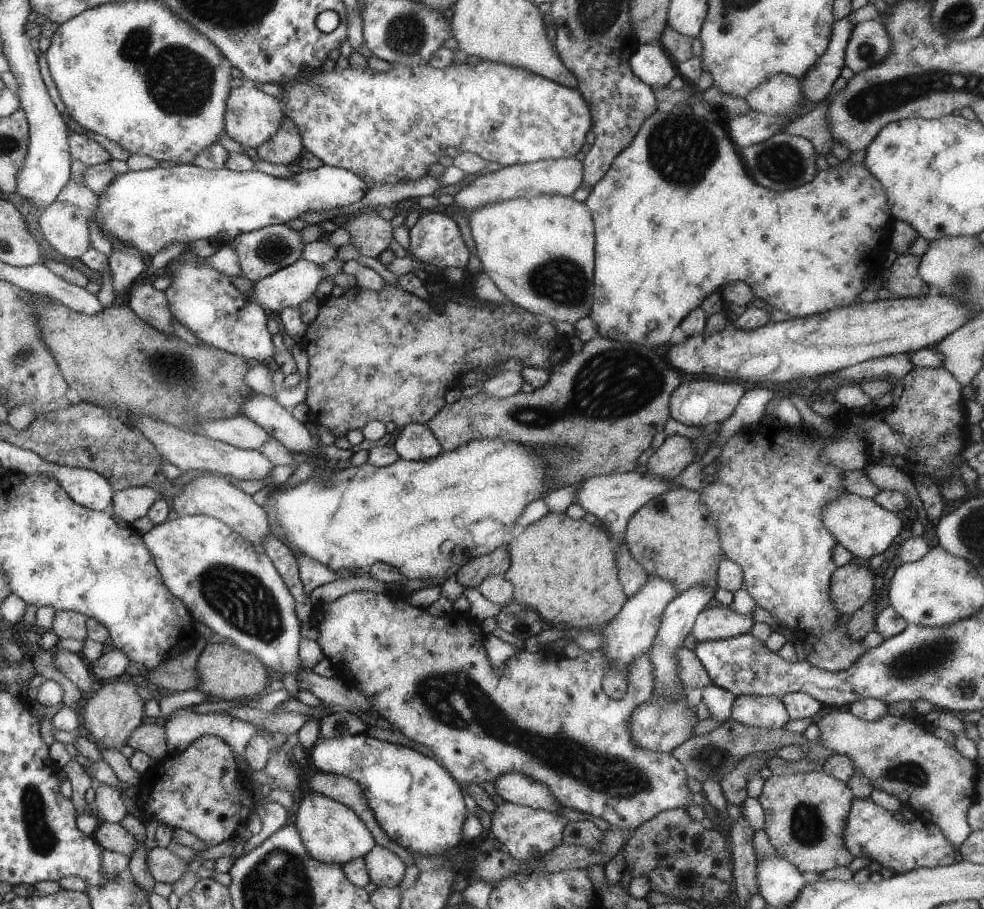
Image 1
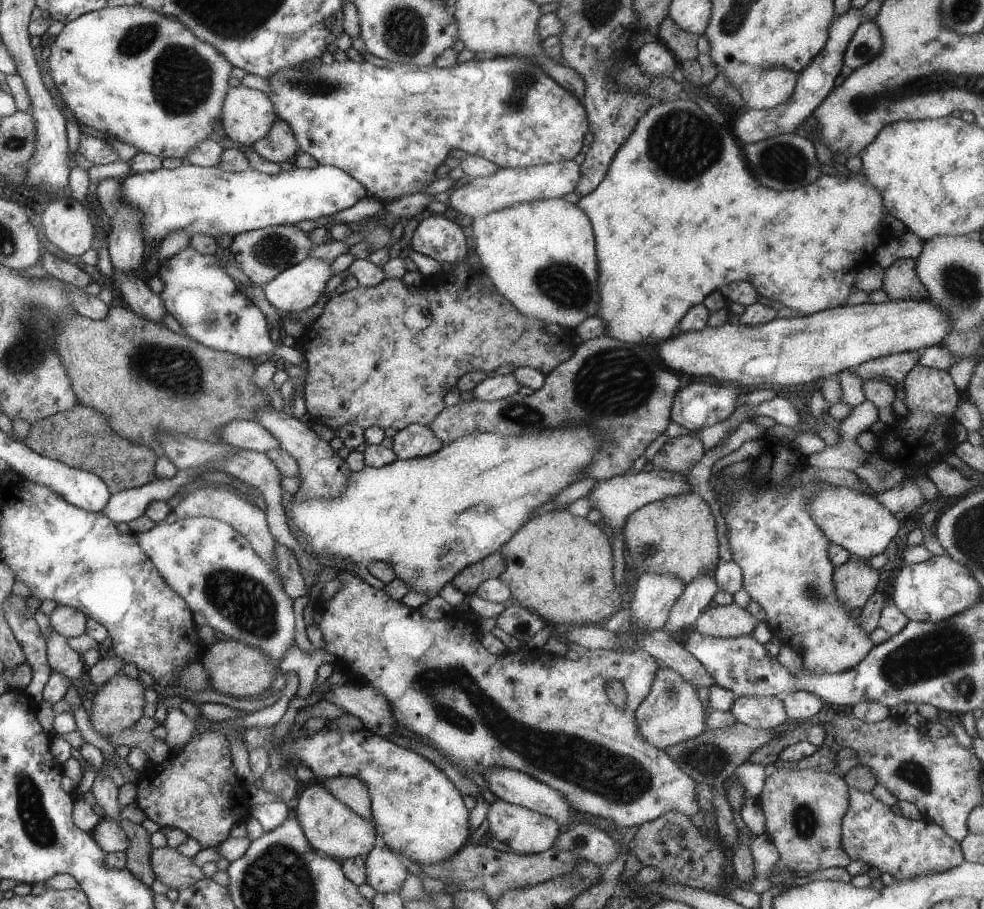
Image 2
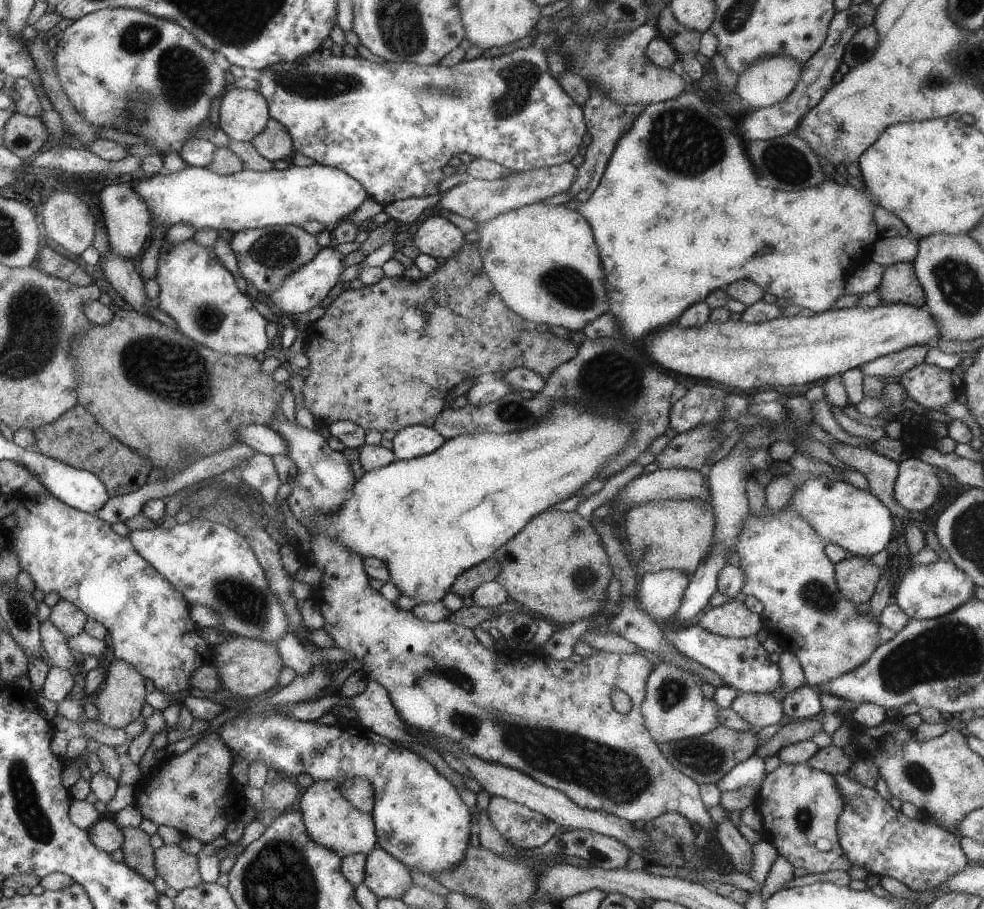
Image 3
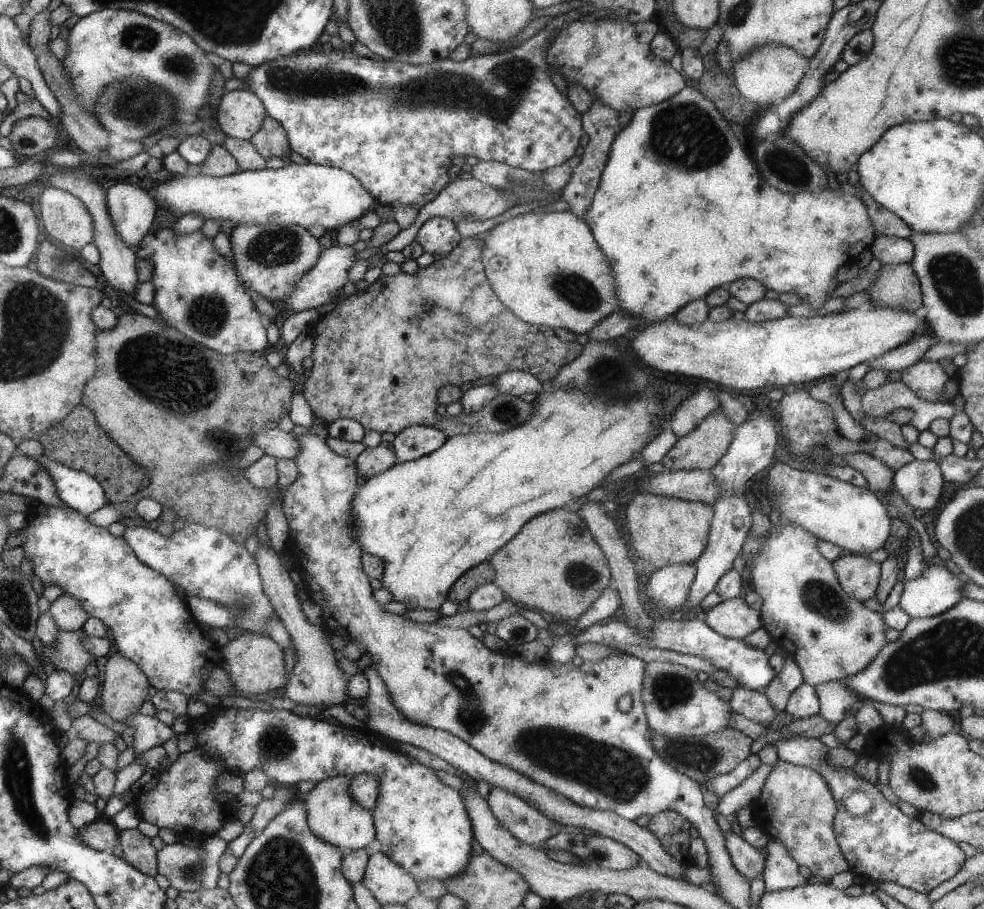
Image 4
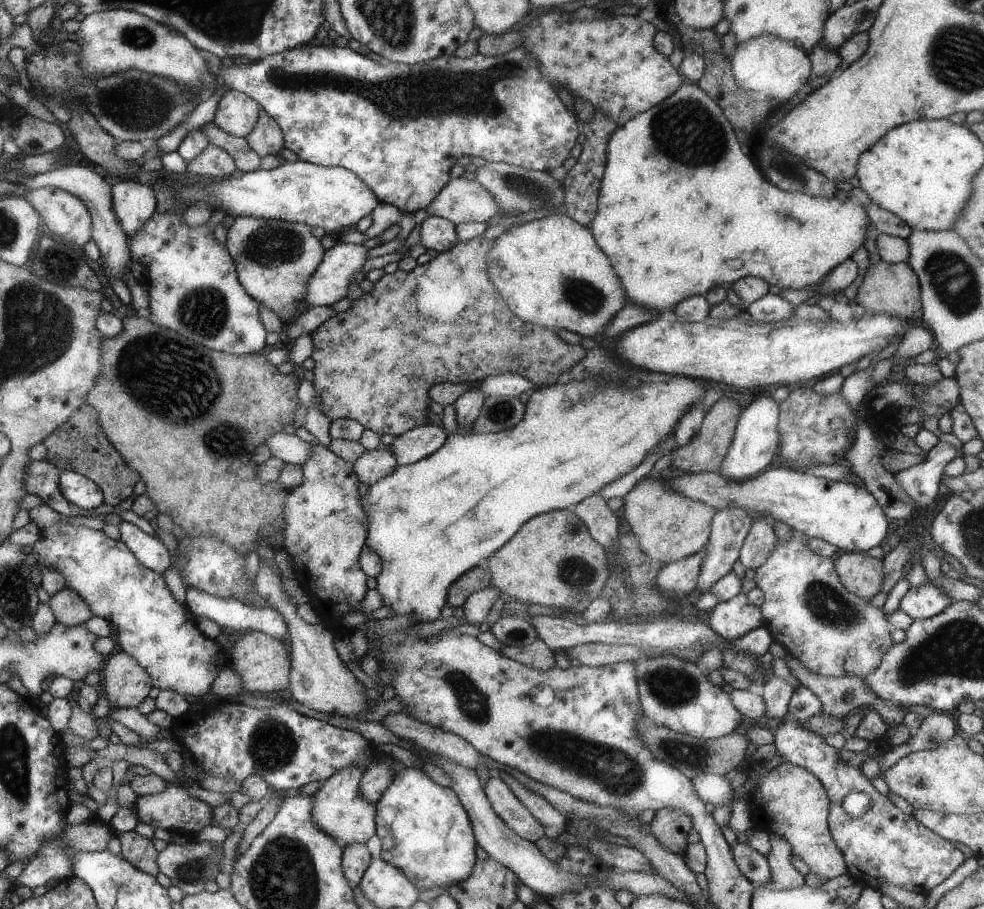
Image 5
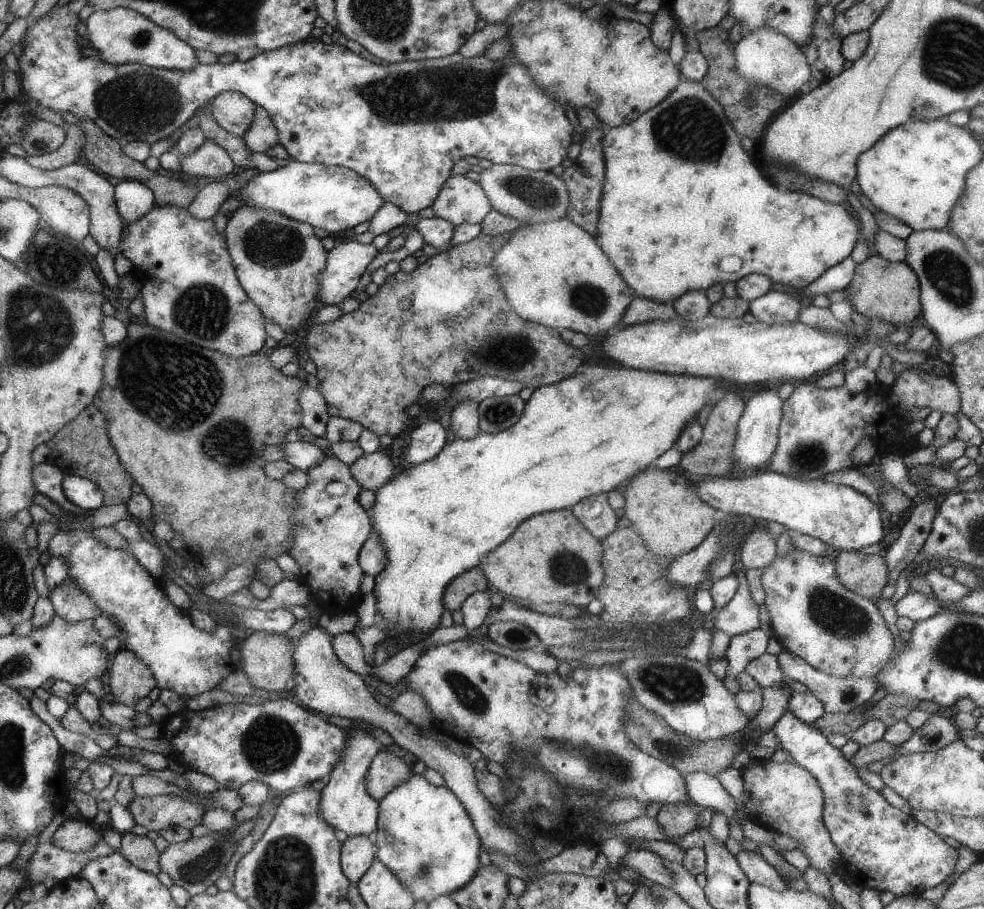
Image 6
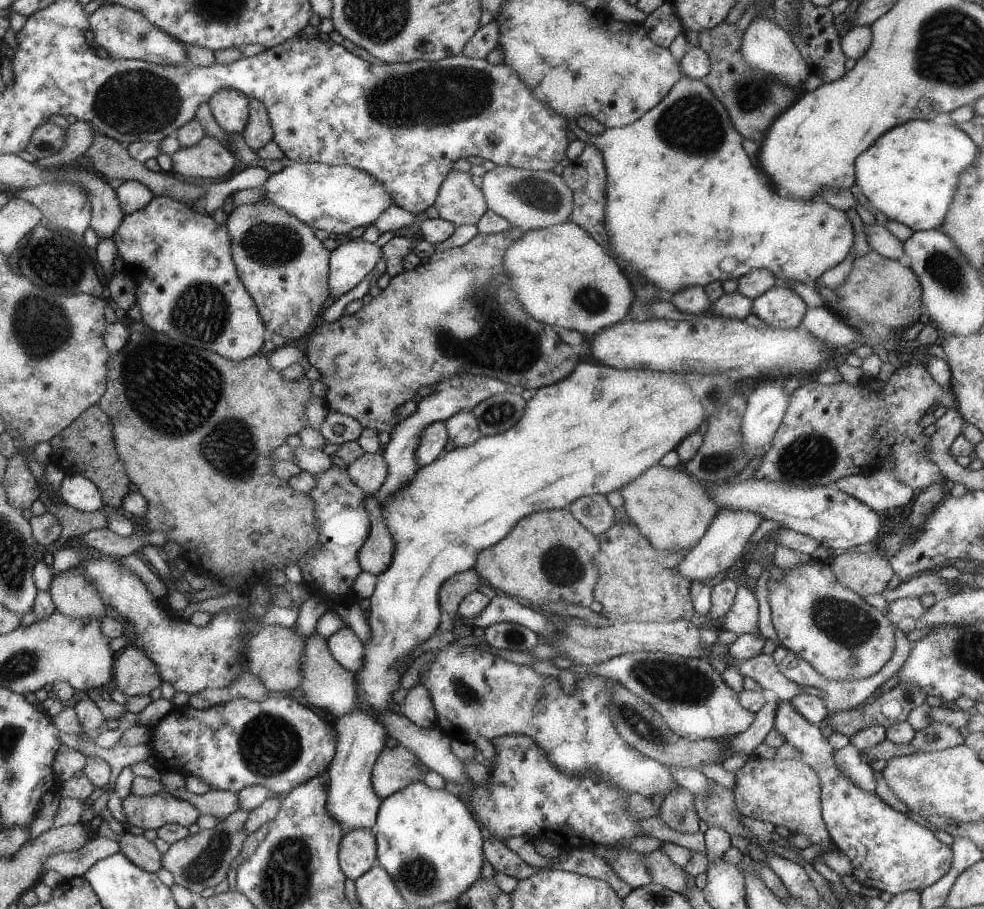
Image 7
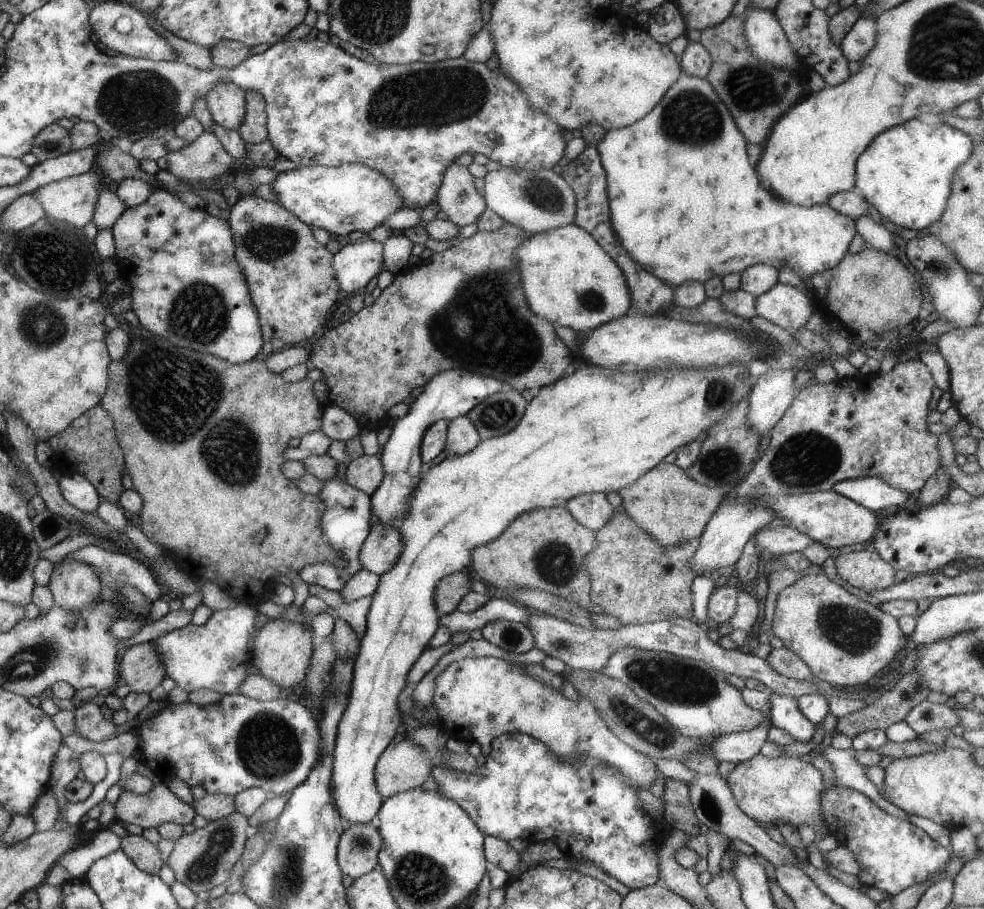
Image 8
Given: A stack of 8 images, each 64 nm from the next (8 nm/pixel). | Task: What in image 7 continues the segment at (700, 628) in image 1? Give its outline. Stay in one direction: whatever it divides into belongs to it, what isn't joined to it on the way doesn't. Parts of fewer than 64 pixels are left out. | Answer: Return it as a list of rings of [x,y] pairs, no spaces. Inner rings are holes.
[[[739,586],[731,610],[719,618],[717,630],[723,628],[723,632],[733,632],[737,636],[741,634],[759,634],[757,632],[757,600],[755,592],[751,592],[747,586]]]

